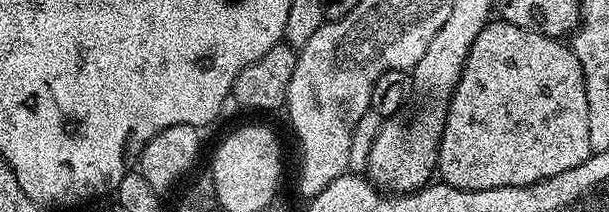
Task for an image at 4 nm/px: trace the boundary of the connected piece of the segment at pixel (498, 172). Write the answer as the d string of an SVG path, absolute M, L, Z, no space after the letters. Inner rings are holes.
M491 21L486 24L476 41L472 41L472 49L466 58L458 84L450 95L446 109L446 124L442 127L442 140L438 143L437 174L441 182L452 185L461 191L479 191L480 189L496 189L497 187L527 187L545 179L556 177L568 169L576 169L592 152L588 141L588 93L586 92L586 77L582 68L582 59L561 39L544 37L544 33L532 33L528 29L520 29L520 25Z

